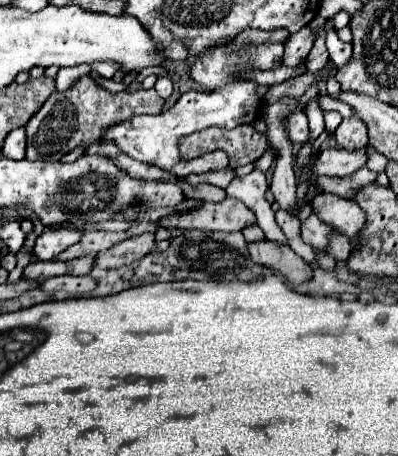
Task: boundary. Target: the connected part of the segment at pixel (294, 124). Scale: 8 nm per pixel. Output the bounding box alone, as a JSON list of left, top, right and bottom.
[286,111,308,145]

